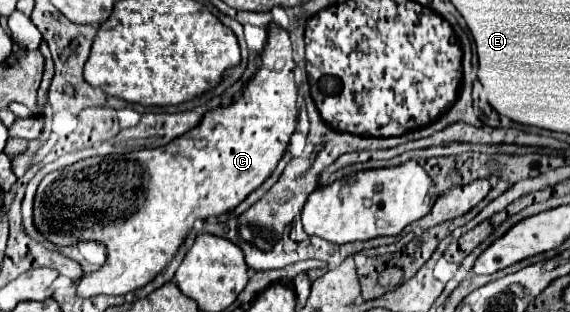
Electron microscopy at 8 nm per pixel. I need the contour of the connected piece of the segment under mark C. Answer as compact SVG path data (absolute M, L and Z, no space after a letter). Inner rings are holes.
M271 24L269 42L265 44L261 58L263 66L247 82L243 100L235 100L227 108L215 108L207 112L199 126L175 138L167 146L85 158L47 174L41 180L33 200L33 220L39 234L43 234L55 246L71 246L83 240L95 240L107 246L107 262L101 270L79 282L79 296L121 296L145 286L169 266L197 218L205 220L209 216L233 212L273 174L297 124L297 86L293 78L295 60L289 32Z

